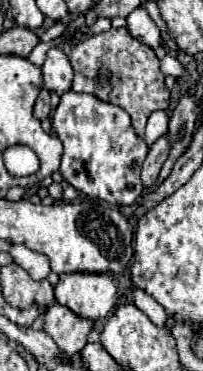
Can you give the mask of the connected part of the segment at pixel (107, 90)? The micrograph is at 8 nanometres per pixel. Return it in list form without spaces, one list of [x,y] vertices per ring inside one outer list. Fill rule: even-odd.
[[[112,28],[80,40],[70,52],[70,62],[74,68],[72,90],[94,94],[104,102],[124,108],[130,114],[140,138],[144,136],[148,116],[156,110],[166,110],[170,104],[170,90],[166,88],[164,74],[158,68],[158,56],[152,48],[132,38],[126,28]]]

